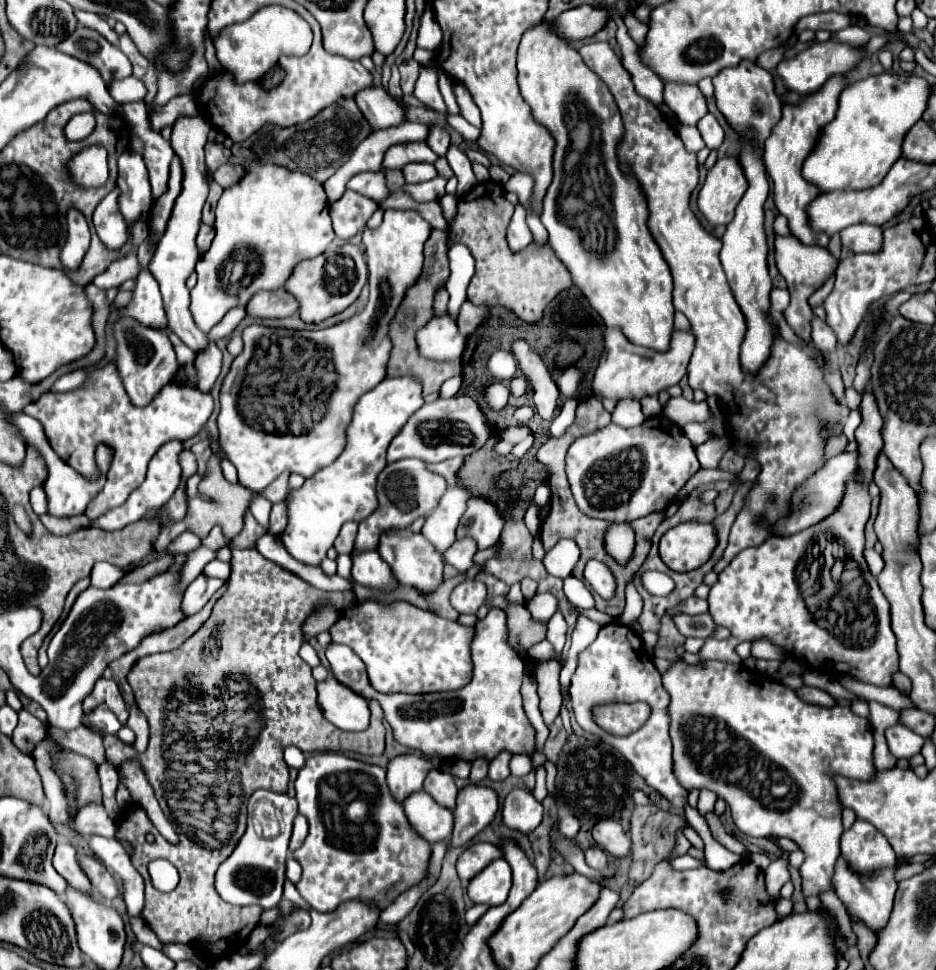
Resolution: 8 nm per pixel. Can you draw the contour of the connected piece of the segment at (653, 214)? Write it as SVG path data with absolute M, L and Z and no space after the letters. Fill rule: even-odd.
M588 43L580 49L580 55L584 63L608 85L622 113L624 137L618 143L618 163L620 169L622 163L628 167L646 195L650 235L658 243L674 277L674 307L688 317L696 337L694 353L688 363L690 387L718 397L730 435L734 433L740 441L752 441L754 449L750 455L762 467L742 513L732 525L728 547L714 565L726 567L742 549L760 545L770 537L768 529L758 525L756 519L760 519L762 513L770 521L786 515L796 487L824 465L824 441L820 427L846 417L850 409L836 403L812 357L808 357L802 347L784 341L780 335L774 341L770 359L760 369L762 373L750 377L740 369L738 353L746 333L746 321L734 295L730 293L718 259L722 241L708 233L690 209L690 195L700 177L696 153L686 151L682 139L676 129L670 127L666 117L648 99L634 91L630 75L608 43Z

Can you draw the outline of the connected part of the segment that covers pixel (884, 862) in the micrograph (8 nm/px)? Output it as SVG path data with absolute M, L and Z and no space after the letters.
M860 819L842 833L842 855L850 869L862 875L872 875L876 869L896 865L892 845L880 839L880 831L874 825Z

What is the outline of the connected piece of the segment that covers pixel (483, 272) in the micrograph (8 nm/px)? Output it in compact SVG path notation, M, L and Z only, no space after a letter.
M492 181L478 183L470 193L460 197L456 219L450 225L450 245L460 241L470 247L476 259L476 273L468 287L468 299L476 305L502 305L516 313L526 323L542 319L546 305L564 289L572 287L572 277L566 265L558 261L550 245L532 241L526 249L514 253L506 243L506 231L514 206L506 200L503 188Z

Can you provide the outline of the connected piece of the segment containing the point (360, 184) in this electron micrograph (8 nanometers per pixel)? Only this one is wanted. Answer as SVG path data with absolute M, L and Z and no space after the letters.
M364 171L364 173L358 173L358 175L354 175L348 181L346 189L362 193L362 195L374 199L374 201L382 201L388 195L384 171Z

